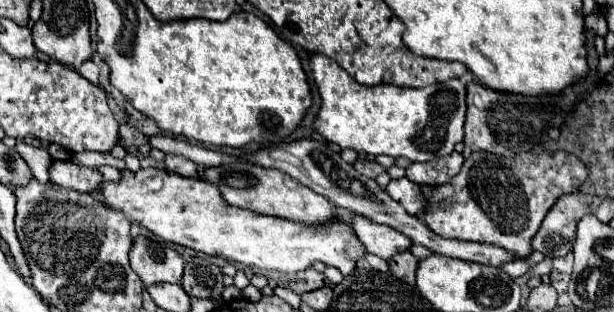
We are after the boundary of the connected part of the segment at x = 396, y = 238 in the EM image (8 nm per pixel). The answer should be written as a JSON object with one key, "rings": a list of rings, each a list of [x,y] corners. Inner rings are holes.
{"rings":[[[353,215],[351,225],[353,225],[359,241],[365,245],[365,249],[373,255],[379,255],[381,259],[389,261],[393,255],[403,253],[411,247],[411,241],[403,233],[399,233],[387,225],[373,223],[367,217]]]}

